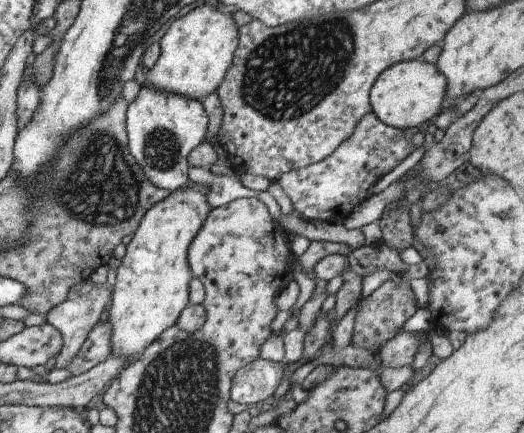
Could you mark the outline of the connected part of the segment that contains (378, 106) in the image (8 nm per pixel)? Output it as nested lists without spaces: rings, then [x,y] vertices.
[[[423,59],[407,60],[388,67],[379,74],[370,89],[370,104],[373,113],[392,128],[406,130],[423,126],[438,115],[446,105],[446,77],[439,73],[436,64]]]

